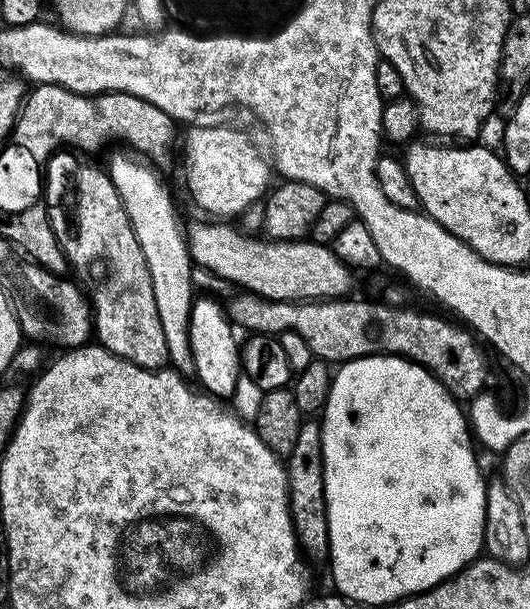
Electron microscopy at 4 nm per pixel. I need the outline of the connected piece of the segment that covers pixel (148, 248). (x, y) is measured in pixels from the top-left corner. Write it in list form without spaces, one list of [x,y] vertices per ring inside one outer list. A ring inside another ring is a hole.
[[[126,154],[111,156],[108,173],[124,204],[126,215],[130,217],[136,240],[150,269],[156,296],[156,312],[164,328],[164,340],[168,340],[169,365],[179,374],[190,376],[194,374],[194,357],[190,347],[190,309],[194,307],[196,293],[194,294],[194,282],[190,279],[192,255],[188,240],[184,230],[178,227],[178,214],[174,211],[174,202],[170,199],[165,184],[145,166],[145,161]]]

